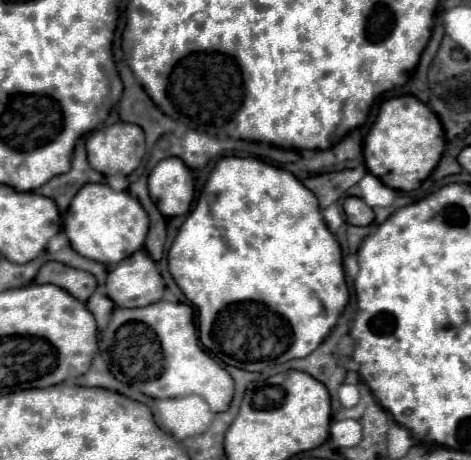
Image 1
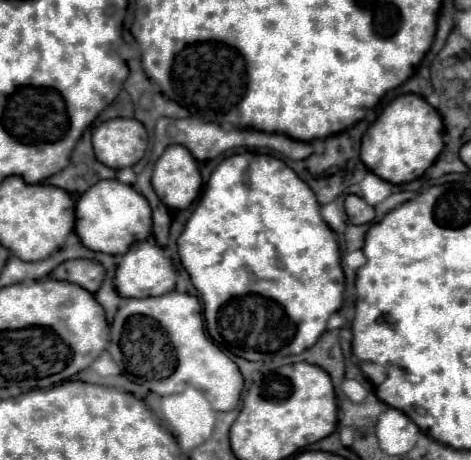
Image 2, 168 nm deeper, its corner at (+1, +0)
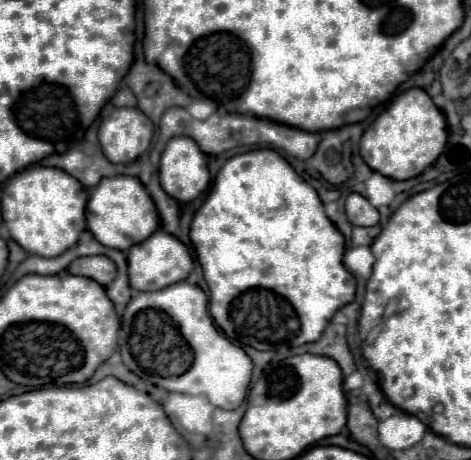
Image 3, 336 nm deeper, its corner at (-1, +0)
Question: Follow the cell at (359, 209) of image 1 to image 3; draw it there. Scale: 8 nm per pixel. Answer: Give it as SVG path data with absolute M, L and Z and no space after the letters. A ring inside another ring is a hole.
M356 192L346 198L346 216L352 226L376 226L380 220L378 210Z

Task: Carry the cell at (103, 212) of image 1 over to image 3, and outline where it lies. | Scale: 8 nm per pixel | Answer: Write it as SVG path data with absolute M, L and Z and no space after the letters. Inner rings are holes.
M132 176L102 178L98 186L90 190L86 204L86 224L92 236L106 248L128 250L134 242L146 240L158 228L158 212L142 182Z

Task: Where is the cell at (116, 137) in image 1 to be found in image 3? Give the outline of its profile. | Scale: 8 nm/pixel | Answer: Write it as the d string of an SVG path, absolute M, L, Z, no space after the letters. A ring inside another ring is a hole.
M114 108L100 124L98 140L110 162L128 164L148 150L152 134L152 122L138 108Z

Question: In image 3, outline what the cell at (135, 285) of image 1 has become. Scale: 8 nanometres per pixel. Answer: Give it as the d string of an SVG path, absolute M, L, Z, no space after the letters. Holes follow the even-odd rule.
M162 228L156 230L146 242L134 244L128 252L128 280L134 290L148 292L148 290L162 290L170 284L186 280L192 270L192 256L188 248L176 240L172 234L166 234Z

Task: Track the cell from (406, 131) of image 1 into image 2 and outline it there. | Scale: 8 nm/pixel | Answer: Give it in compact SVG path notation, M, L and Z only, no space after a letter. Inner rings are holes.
M404 94L388 104L380 118L366 130L360 141L360 158L370 172L392 184L412 182L420 178L442 152L444 140L440 132L444 132L440 114L422 96Z

